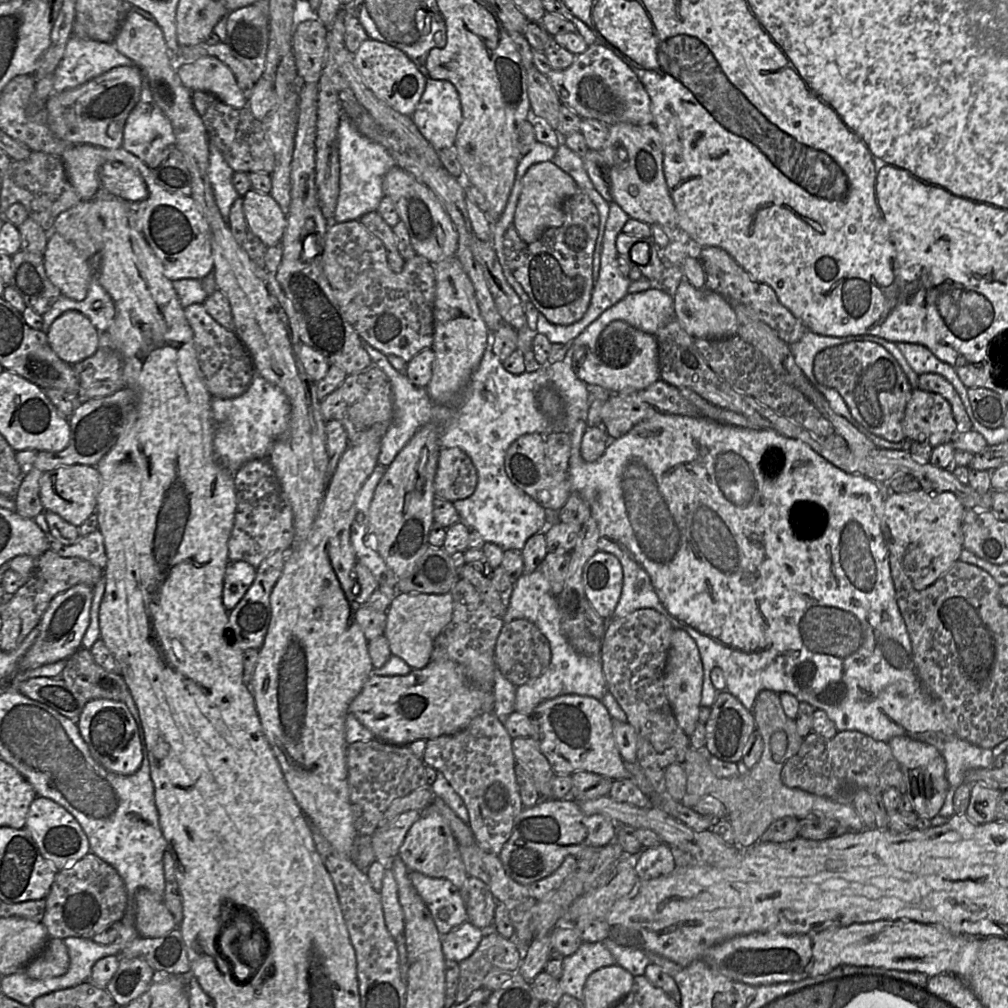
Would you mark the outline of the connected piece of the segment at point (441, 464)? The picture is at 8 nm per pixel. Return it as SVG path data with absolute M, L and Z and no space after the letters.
M441 448L434 479L436 498L454 502L468 498L478 476L470 457L460 448Z

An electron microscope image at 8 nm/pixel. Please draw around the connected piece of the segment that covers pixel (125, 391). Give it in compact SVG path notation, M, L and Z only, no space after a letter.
M123 387L108 396L81 402L74 408L71 416L68 418L70 426L68 445L58 452L37 452L32 466L43 473L61 466L81 464L95 467L115 445L134 406L135 393L129 387Z

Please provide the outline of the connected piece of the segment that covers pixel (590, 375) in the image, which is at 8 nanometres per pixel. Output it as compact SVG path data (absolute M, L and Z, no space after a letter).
M621 320L608 324L594 347L575 348L572 366L576 375L587 385L598 385L611 394L638 391L660 379L655 335L638 330Z

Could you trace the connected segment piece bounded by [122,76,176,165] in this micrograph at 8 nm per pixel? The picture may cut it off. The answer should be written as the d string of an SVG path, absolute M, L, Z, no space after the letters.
M144 76L140 99L125 122L122 147L148 165L166 148L176 146L175 141L172 124L155 102Z

